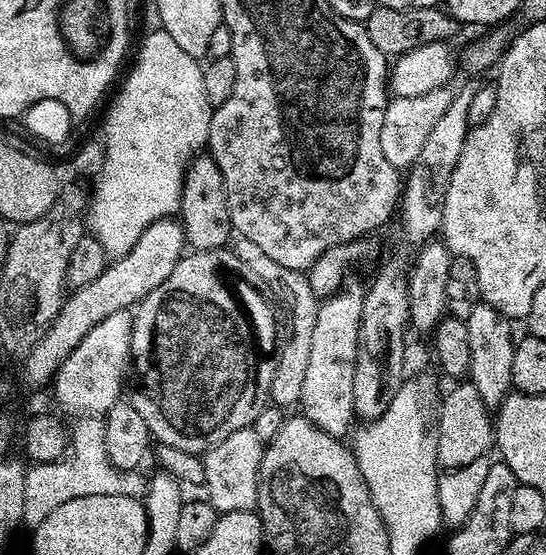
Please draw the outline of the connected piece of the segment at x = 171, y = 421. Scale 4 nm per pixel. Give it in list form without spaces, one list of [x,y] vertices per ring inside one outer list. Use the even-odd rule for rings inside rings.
[[[214,248],[204,252],[188,251],[179,259],[177,266],[173,266],[173,274],[169,274],[169,278],[165,278],[165,282],[161,282],[157,290],[153,290],[144,300],[139,301],[131,318],[129,368],[133,376],[135,372],[135,385],[132,388],[130,385],[129,388],[131,405],[141,413],[141,418],[145,418],[145,426],[149,426],[152,437],[159,444],[196,454],[208,452],[210,448],[217,446],[217,442],[229,438],[233,430],[252,427],[251,419],[255,416],[255,340],[251,337],[251,328],[247,325],[238,302],[231,297],[231,292],[227,289],[226,282],[223,281],[223,254],[225,254],[223,248]]]

